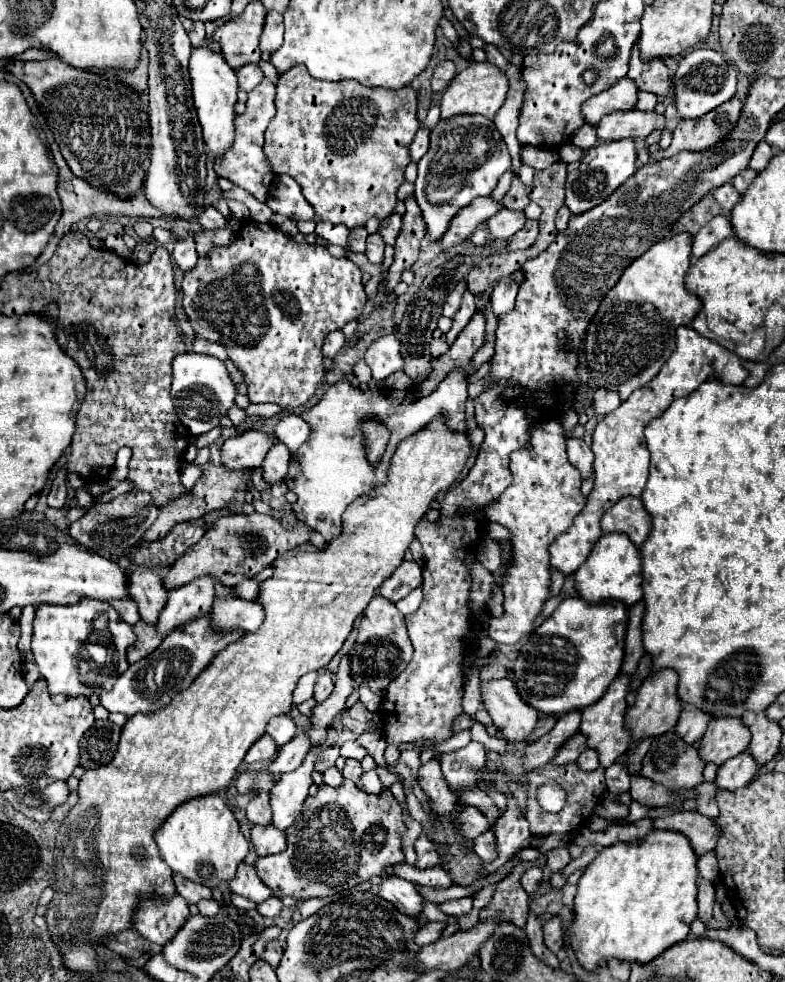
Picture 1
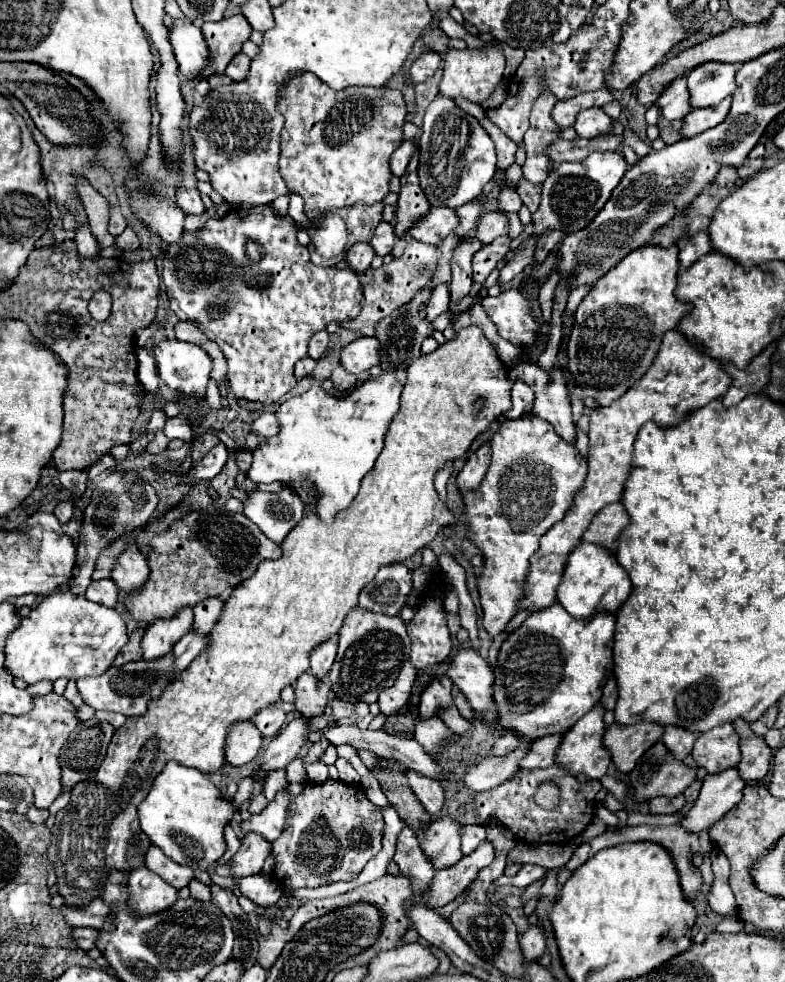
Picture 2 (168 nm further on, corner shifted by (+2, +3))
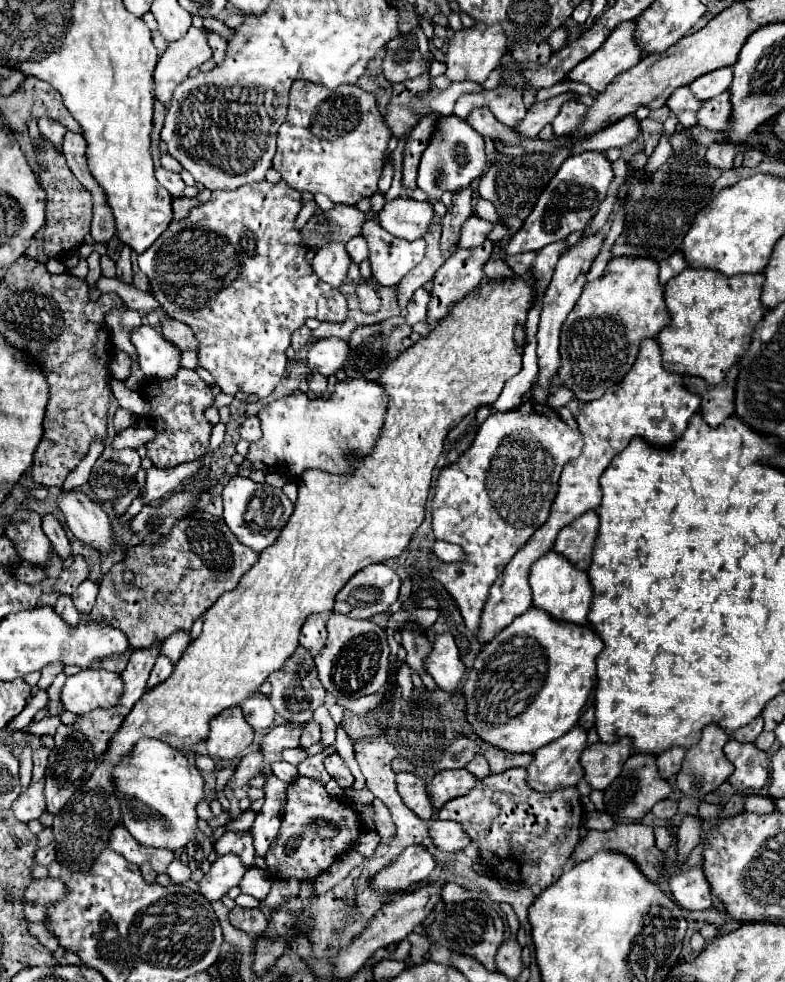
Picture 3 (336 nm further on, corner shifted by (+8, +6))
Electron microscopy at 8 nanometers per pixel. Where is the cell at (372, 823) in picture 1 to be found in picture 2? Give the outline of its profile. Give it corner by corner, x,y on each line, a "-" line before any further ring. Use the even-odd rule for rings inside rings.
327,778
321,784
307,782
303,792
295,796
287,808
287,820
281,836
271,844
273,858
275,858
275,878
285,888
317,888
331,882
353,880
363,866
381,850
381,836
383,836
383,816
381,812
367,800
361,786
349,786
343,782
335,782

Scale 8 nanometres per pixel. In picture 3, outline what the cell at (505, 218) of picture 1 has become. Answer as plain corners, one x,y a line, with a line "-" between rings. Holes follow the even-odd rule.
471,215
465,223
463,223
463,229
461,229
461,239
459,239
459,247
467,249
467,247
477,247
481,245
487,235
491,233
493,229
493,223
487,221
487,219
481,219
477,215

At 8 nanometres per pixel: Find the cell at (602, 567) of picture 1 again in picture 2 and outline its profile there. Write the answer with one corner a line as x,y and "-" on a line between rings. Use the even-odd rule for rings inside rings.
581,542
569,554
565,562
565,570
561,582
557,586
557,602
573,616
573,618
589,618
597,612
615,614
621,602
631,594
631,580
627,572
615,562
615,556
603,546

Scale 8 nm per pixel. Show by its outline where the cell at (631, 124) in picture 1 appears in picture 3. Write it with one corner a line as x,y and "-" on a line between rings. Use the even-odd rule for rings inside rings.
581,101
565,103
559,115
551,123
555,135
569,135
577,131
577,127
581,127
581,123
585,121
585,115
587,115
587,105
583,105

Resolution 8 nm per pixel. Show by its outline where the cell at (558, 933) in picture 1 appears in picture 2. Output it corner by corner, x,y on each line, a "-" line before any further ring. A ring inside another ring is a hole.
539,926
529,928
519,940
519,948
521,948
521,954
523,954
523,962
537,960
545,952
545,934
543,934
543,930

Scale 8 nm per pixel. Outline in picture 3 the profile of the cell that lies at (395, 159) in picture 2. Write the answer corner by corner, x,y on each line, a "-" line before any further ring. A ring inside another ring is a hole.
389,155
387,157
387,163
385,163
385,169
383,169
383,173
381,173
381,179
379,179
379,191
385,195
387,191
389,191
389,187
391,187
391,181
393,181
393,157

